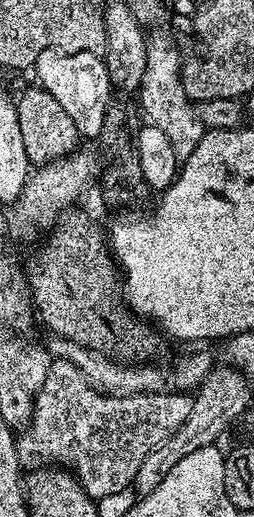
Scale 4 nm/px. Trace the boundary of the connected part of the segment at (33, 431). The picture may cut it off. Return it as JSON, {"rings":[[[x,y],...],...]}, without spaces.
{"rings":[[[62,359],[62,368],[54,368],[58,376],[50,376],[42,400],[38,400],[38,428],[25,429],[26,437],[17,441],[18,461],[23,469],[38,470],[43,466],[57,466],[69,470],[74,479],[95,501],[104,499],[108,494],[127,491],[133,485],[134,475],[140,470],[140,462],[163,444],[192,414],[193,399],[186,394],[169,392],[145,392],[144,395],[116,396],[103,394],[92,387],[90,382],[77,371],[74,365]]]}

